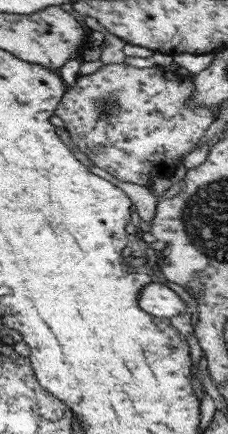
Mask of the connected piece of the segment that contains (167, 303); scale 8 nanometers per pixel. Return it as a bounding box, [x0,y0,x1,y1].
[139,280,188,319]

